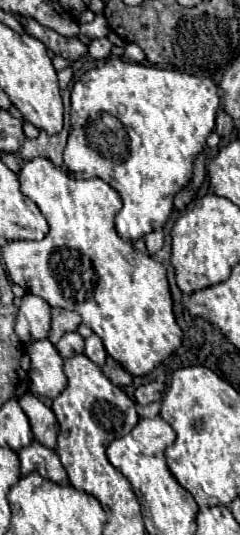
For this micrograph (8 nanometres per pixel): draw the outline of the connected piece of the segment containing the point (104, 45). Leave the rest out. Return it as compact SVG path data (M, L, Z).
M101 37L101 39L93 39L89 43L89 55L93 59L103 59L103 57L109 57L111 53L111 41L107 37Z

